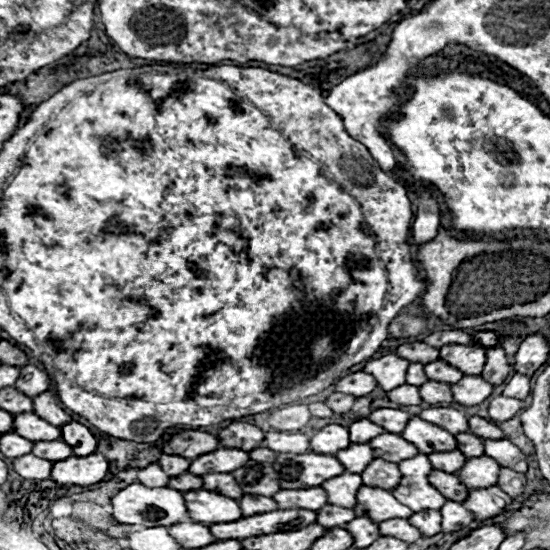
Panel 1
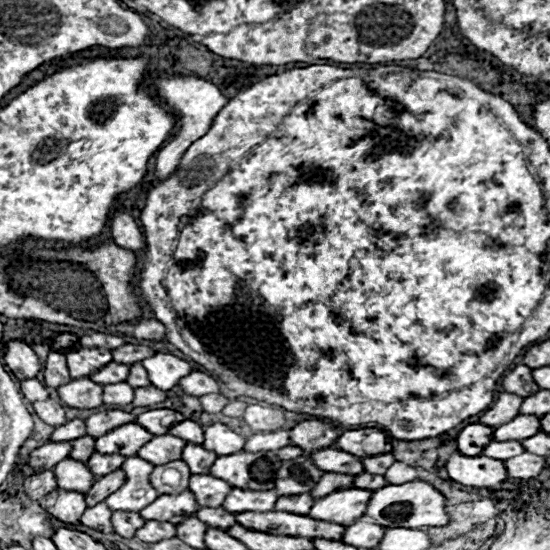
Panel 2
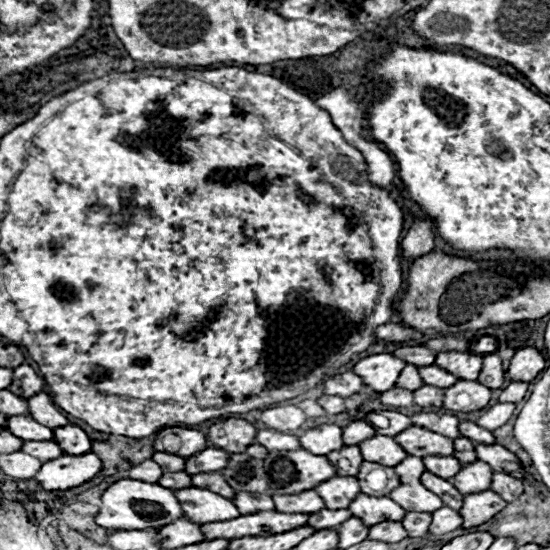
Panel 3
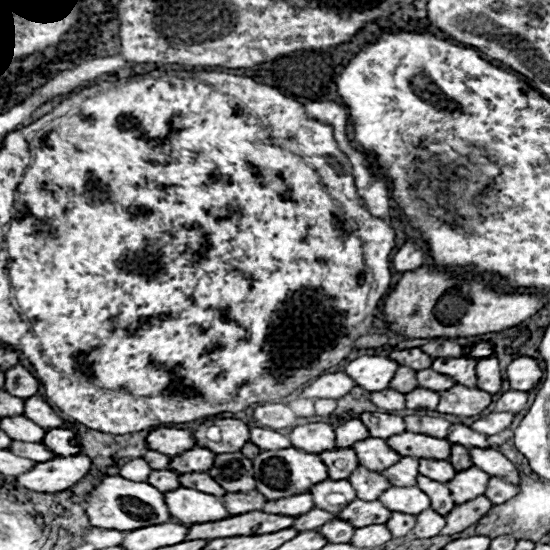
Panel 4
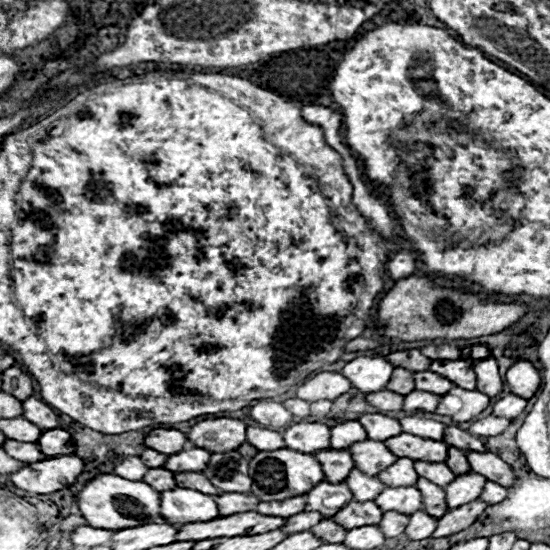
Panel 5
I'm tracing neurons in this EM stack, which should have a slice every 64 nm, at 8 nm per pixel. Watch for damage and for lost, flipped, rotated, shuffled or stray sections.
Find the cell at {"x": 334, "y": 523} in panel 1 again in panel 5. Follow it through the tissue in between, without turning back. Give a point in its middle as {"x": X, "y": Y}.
{"x": 302, "y": 522}

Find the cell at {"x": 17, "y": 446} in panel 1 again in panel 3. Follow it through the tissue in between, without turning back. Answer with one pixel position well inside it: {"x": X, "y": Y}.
{"x": 1, "y": 443}

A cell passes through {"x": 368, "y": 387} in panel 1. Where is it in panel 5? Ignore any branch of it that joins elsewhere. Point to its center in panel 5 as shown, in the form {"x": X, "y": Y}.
{"x": 325, "y": 386}

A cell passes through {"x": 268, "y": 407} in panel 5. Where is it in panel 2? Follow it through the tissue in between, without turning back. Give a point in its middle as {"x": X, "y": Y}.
{"x": 264, "y": 418}

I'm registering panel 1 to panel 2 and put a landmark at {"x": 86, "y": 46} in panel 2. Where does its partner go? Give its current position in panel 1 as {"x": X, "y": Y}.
{"x": 463, "y": 46}

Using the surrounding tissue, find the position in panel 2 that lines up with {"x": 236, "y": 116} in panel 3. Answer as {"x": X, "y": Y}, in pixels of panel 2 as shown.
{"x": 313, "y": 116}

